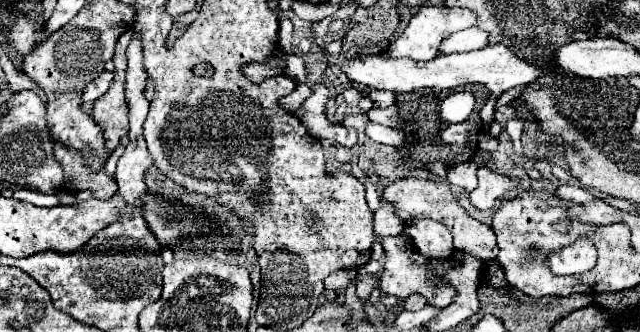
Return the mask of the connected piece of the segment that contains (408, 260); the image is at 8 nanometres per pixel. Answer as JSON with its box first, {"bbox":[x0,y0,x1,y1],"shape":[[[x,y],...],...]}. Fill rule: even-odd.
{"bbox":[378,237,454,307],"shape":[[[388,237],[384,239],[384,247],[388,249],[396,249],[396,251],[386,251],[386,259],[384,259],[384,271],[380,273],[380,279],[378,279],[378,287],[382,293],[386,295],[394,295],[398,299],[406,299],[410,295],[422,295],[426,299],[426,305],[432,305],[432,307],[446,307],[450,305],[450,301],[454,299],[454,289],[448,285],[448,283],[438,283],[438,289],[428,283],[432,279],[432,269],[428,267],[434,267],[434,259],[422,255],[416,247],[414,249],[406,249],[404,247],[404,241],[400,237]]]}

